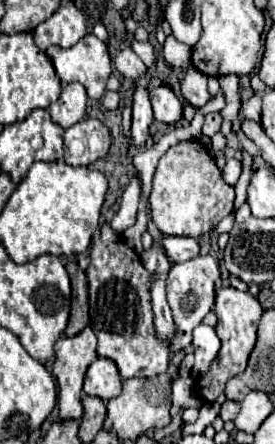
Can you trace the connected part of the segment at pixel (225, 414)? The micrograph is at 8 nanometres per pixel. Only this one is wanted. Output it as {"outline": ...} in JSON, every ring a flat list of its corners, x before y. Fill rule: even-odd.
{"outline":[[225,401,225,403,221,405,221,413,219,413,219,417,221,417,223,421,235,421,237,413,239,413,239,405,233,403,233,401]]}

